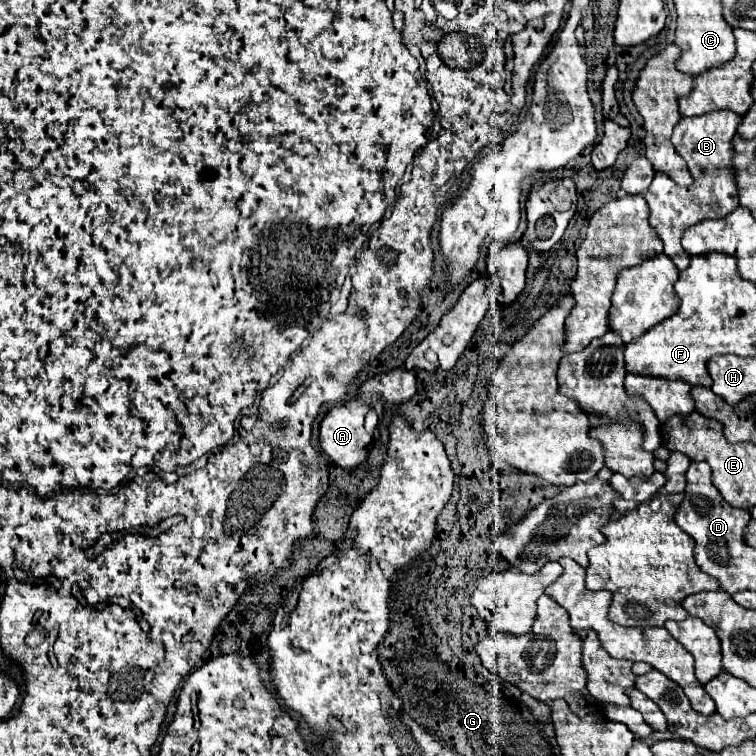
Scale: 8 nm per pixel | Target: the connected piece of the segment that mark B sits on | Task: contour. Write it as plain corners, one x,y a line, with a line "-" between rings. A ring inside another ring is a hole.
715,111
711,115
701,115
699,119
681,119
675,125
671,143
675,151
685,159
691,175
693,185
691,187
679,187
667,179
667,175
655,173
651,185
647,187
647,193
643,193
651,215
649,223
657,231
657,237
663,241
665,249
663,253
675,263
679,271
689,267
691,255
681,247
683,231
703,219
715,219
731,213
739,207
737,203
737,191
735,191
735,175
731,173
731,137
737,131
737,125
741,123
741,117
733,111

